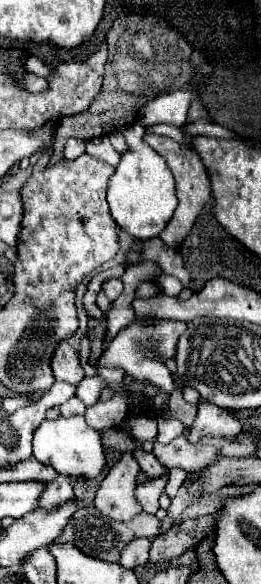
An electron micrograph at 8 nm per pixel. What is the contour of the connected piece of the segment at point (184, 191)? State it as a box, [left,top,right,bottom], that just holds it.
[144,134,210,248]

